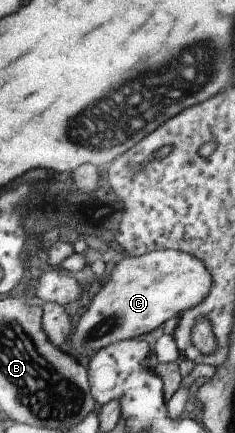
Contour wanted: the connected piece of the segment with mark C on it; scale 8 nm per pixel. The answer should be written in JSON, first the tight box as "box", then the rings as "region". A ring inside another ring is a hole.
{"box":[69,250,212,361],"region":[[[177,250],[154,251],[142,256],[128,256],[118,262],[99,290],[94,294],[92,302],[80,318],[79,324],[69,338],[69,354],[78,360],[88,361],[103,348],[111,344],[135,339],[137,336],[149,334],[151,330],[157,330],[167,320],[184,315],[189,308],[202,303],[212,289],[212,276],[205,269],[203,262],[196,257],[189,256],[185,252]]]}

